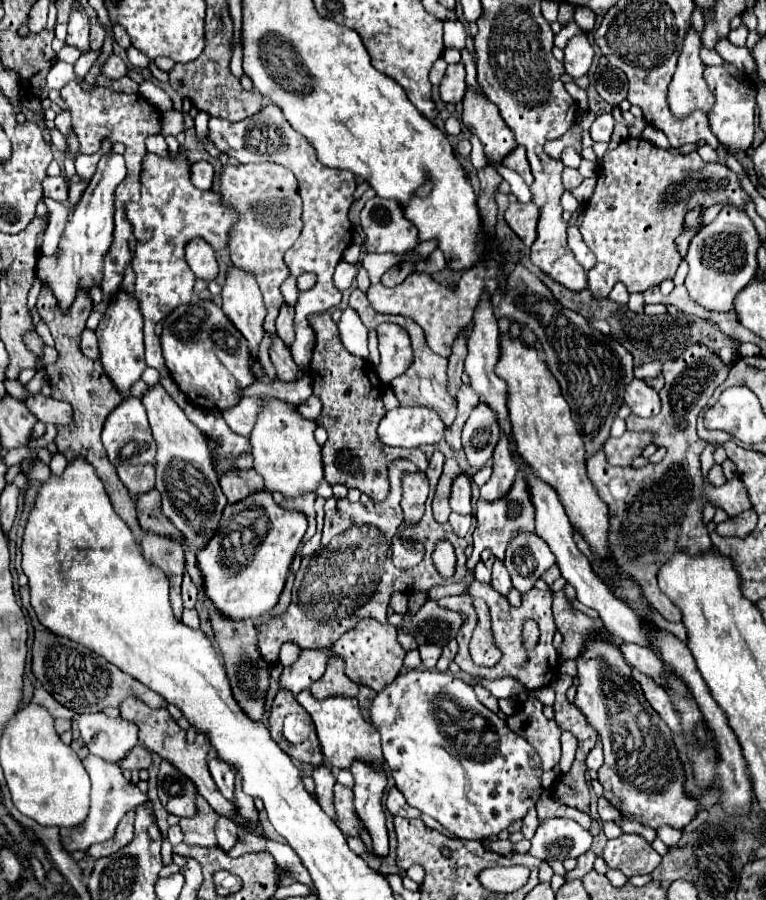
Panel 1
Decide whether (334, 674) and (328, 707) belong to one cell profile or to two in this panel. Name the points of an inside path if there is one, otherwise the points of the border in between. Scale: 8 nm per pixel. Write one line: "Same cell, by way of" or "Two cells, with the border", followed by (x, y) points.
Two cells, with the border (310, 689), (310, 691), (313, 693), (313, 696), (318, 699), (337, 697), (338, 695), (349, 698), (357, 697)

